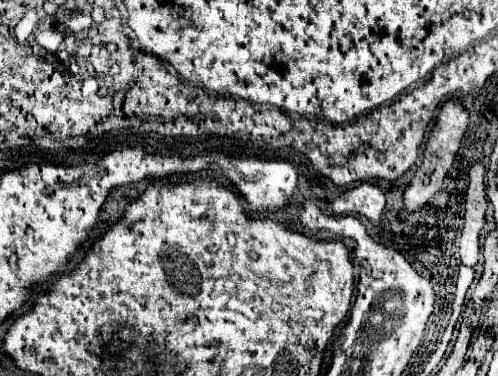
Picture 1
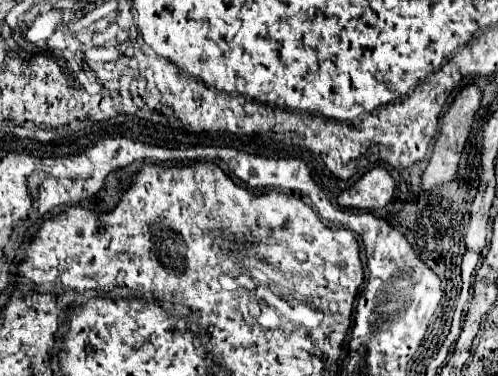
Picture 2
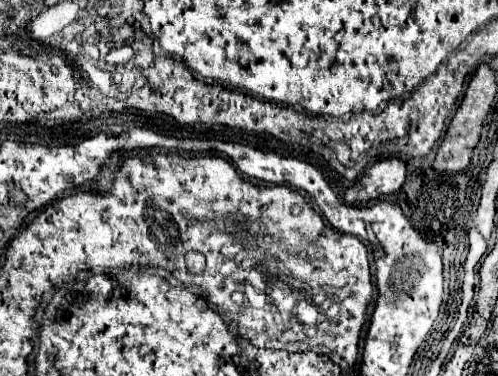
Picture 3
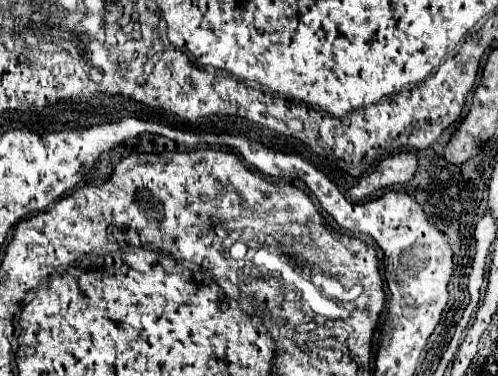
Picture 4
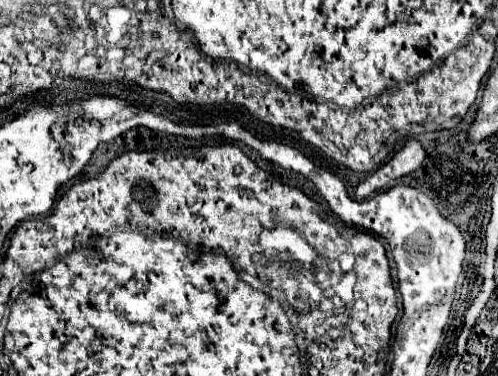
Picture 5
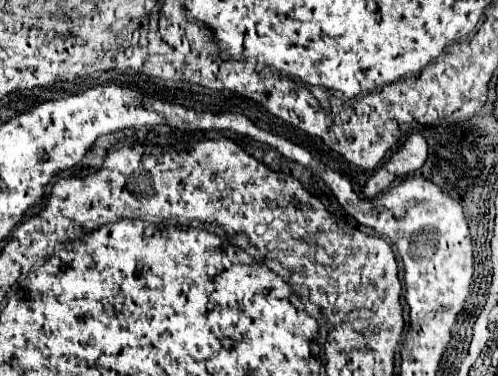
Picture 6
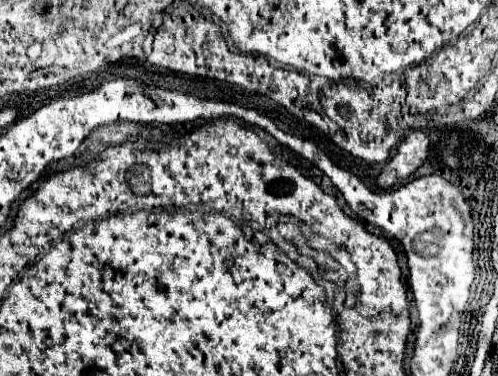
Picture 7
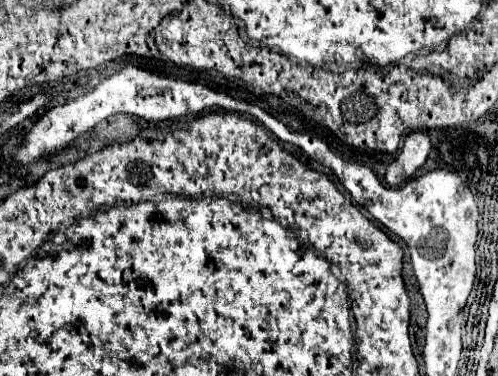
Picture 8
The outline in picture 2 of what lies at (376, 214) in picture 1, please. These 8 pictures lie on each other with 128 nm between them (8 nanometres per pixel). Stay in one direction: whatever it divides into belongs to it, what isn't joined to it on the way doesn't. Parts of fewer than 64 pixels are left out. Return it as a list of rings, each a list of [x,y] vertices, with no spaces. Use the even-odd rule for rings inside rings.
[[[380,166],[368,170],[354,186],[338,196],[338,206],[348,210],[380,210],[394,196],[394,178]]]

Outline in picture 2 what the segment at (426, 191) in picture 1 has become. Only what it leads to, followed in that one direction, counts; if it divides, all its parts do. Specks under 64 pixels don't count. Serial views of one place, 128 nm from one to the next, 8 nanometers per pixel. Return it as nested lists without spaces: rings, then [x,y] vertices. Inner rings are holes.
[[[472,84],[464,86],[458,92],[458,96],[454,98],[452,106],[448,108],[448,112],[442,118],[442,126],[440,126],[440,134],[434,142],[432,158],[428,162],[428,168],[422,174],[422,182],[420,182],[422,190],[430,190],[430,188],[434,188],[438,184],[444,184],[446,180],[450,182],[454,178],[454,174],[458,170],[458,160],[462,156],[462,150],[466,146],[466,140],[468,140],[468,134],[470,134],[470,128],[472,128],[472,122],[474,122],[474,114],[480,108],[480,98],[482,98],[482,92]]]

